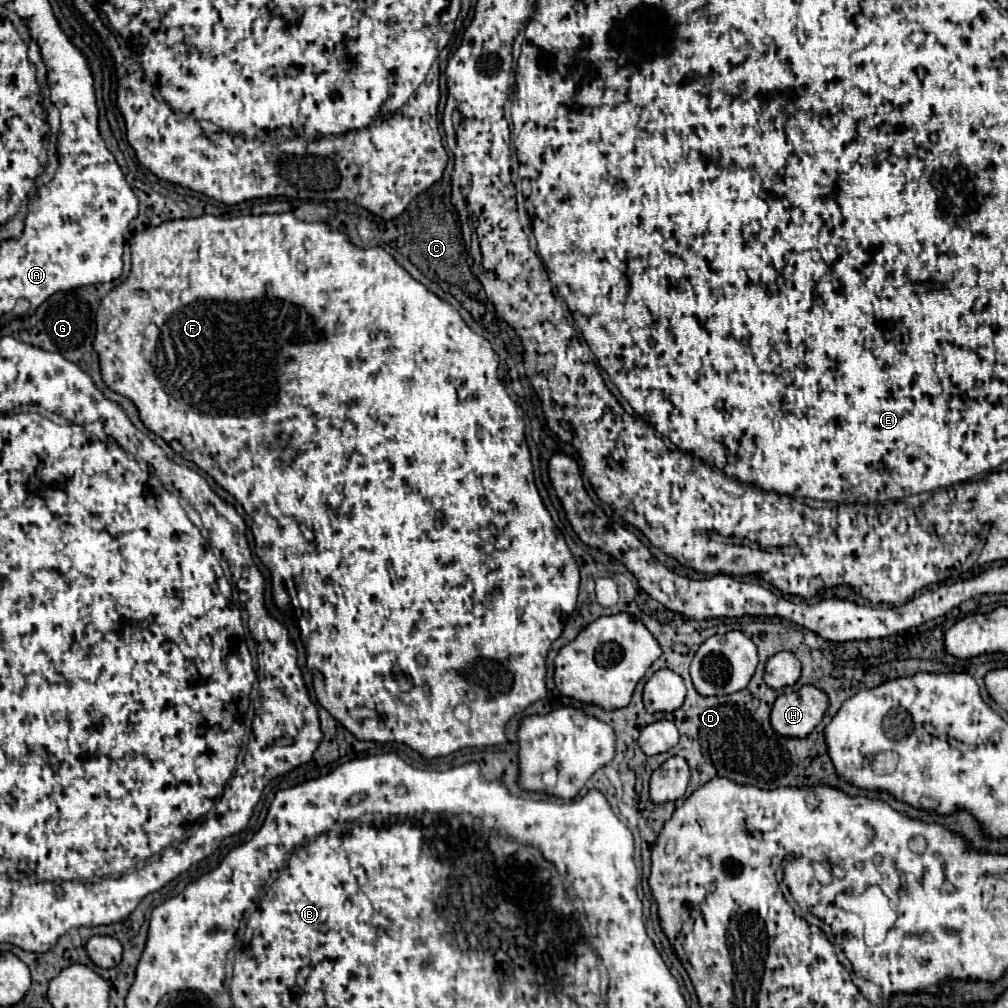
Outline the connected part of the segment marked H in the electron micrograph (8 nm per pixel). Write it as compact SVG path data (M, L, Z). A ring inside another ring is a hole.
M803 686L797 692L781 694L771 710L771 728L779 736L787 738L803 738L813 732L827 710L827 694L813 688Z

